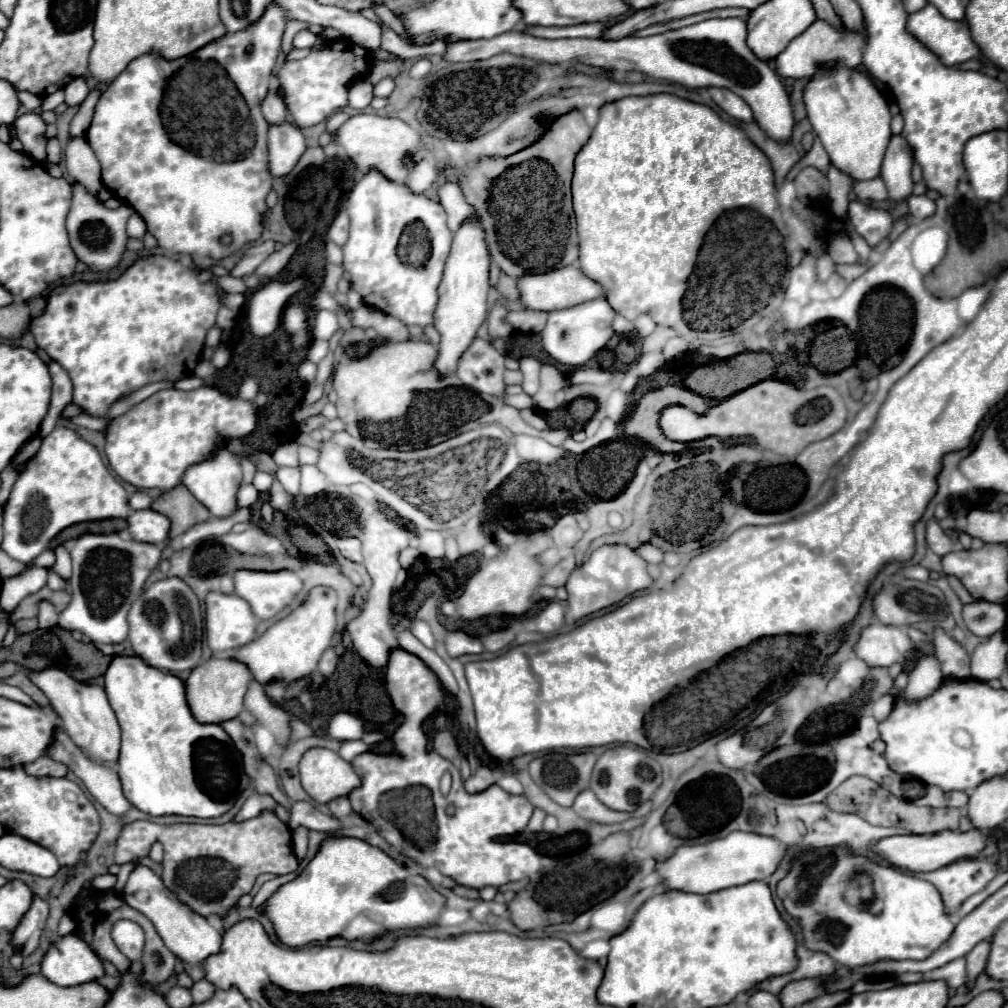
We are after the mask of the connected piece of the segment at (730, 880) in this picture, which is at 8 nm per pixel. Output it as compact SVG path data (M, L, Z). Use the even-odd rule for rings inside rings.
M730 832L722 840L710 840L710 844L686 844L676 848L670 858L656 862L656 874L666 890L710 894L752 880L766 880L776 870L784 850L786 844L776 838L750 832Z

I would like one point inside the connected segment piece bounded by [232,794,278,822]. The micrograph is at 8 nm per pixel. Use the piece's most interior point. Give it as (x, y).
(255, 804)

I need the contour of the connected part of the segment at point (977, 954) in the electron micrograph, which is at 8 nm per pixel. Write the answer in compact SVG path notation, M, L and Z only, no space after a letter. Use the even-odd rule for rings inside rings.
M982 940L982 944L976 944L968 954L966 954L966 970L968 970L968 986L974 984L976 976L984 970L988 954L990 954L990 942L992 940Z

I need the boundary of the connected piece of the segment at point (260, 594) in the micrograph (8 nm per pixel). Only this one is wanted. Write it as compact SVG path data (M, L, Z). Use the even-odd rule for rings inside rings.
M236 570L234 586L236 586L234 592L250 604L252 612L260 620L270 620L292 602L296 592L302 590L302 580L292 570L278 572Z

